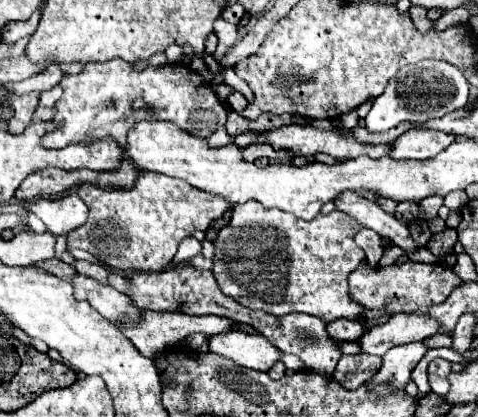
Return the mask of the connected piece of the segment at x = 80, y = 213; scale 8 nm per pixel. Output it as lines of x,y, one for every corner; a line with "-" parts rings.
75,192
61,198
39,198
27,204
23,202
23,206
27,212
41,218
47,230
55,236
67,234
87,222
87,206

